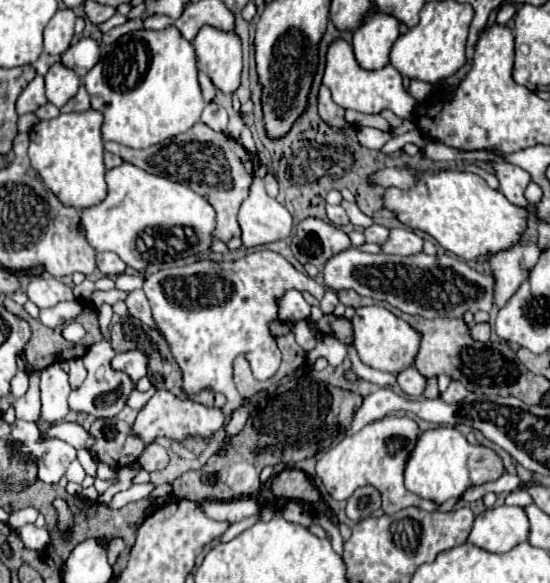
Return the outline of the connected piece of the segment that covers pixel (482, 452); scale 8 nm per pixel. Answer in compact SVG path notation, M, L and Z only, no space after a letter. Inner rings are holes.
M436 427L428 431L420 431L416 447L410 451L404 469L406 489L412 493L432 499L436 503L444 503L448 499L458 499L462 493L474 485L496 481L504 473L504 465L500 457L484 445L470 445L466 437L454 427Z

